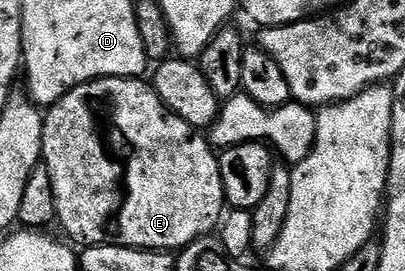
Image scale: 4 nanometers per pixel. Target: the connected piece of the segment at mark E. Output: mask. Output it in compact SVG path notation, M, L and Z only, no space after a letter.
M142 78L133 79L95 79L91 83L82 83L65 97L51 104L44 118L44 141L42 162L48 167L49 180L52 181L53 197L56 201L58 225L67 230L68 240L76 239L82 245L110 245L113 247L141 247L145 251L178 252L188 247L193 241L212 234L220 226L224 218L225 200L223 198L223 182L219 168L219 155L213 150L212 144L203 139L196 128L190 127L181 117L170 111L155 92L154 86Z

